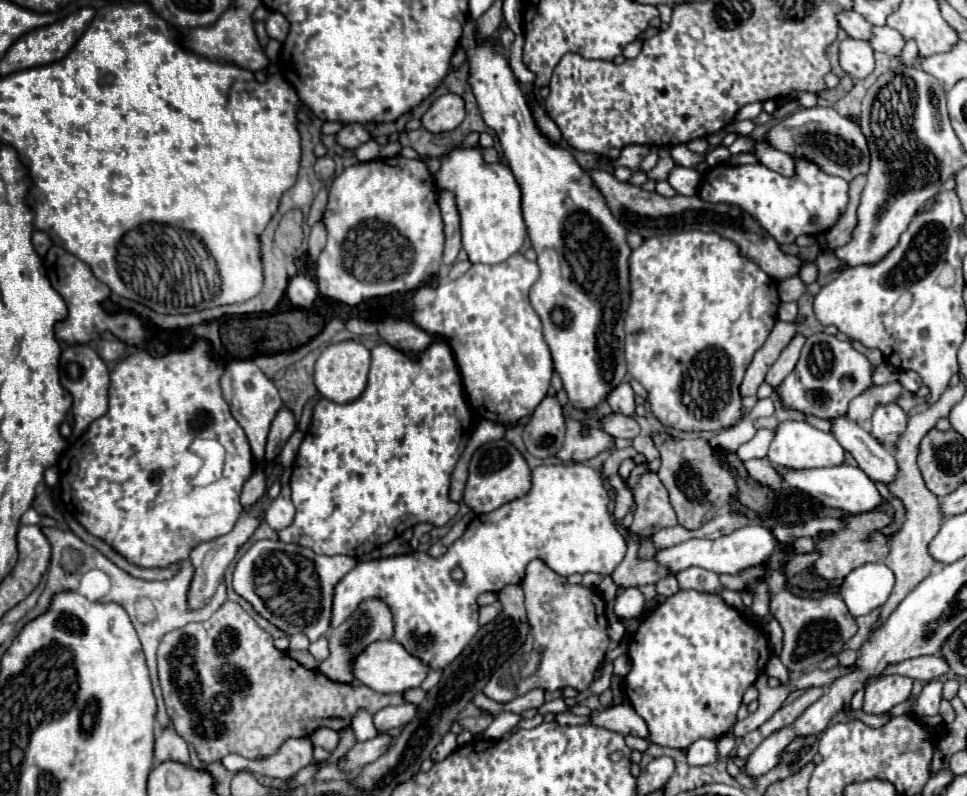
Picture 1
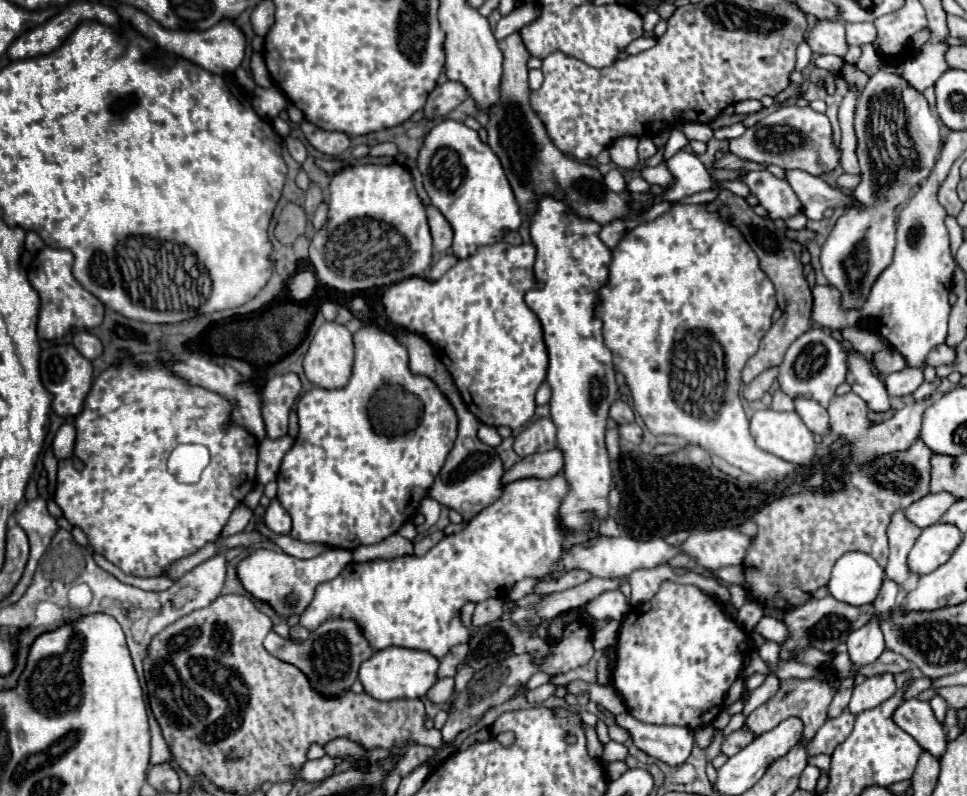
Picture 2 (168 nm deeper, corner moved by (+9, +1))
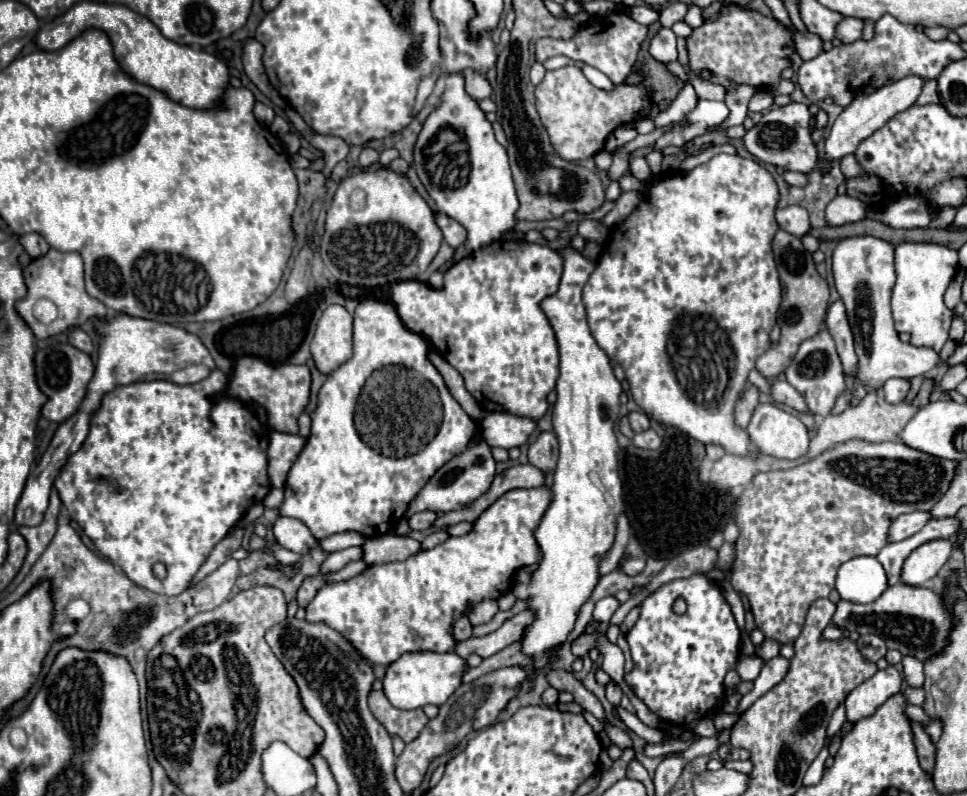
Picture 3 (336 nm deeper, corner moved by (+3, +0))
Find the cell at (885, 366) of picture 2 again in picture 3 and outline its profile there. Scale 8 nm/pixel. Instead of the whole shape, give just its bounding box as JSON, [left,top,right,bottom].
[832,235,938,401]

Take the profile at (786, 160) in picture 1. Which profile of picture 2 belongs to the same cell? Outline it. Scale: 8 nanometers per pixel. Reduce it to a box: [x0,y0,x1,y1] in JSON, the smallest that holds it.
[786,170,862,220]

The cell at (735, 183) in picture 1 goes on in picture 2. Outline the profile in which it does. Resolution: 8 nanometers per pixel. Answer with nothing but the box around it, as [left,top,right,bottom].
[742,170,802,218]

